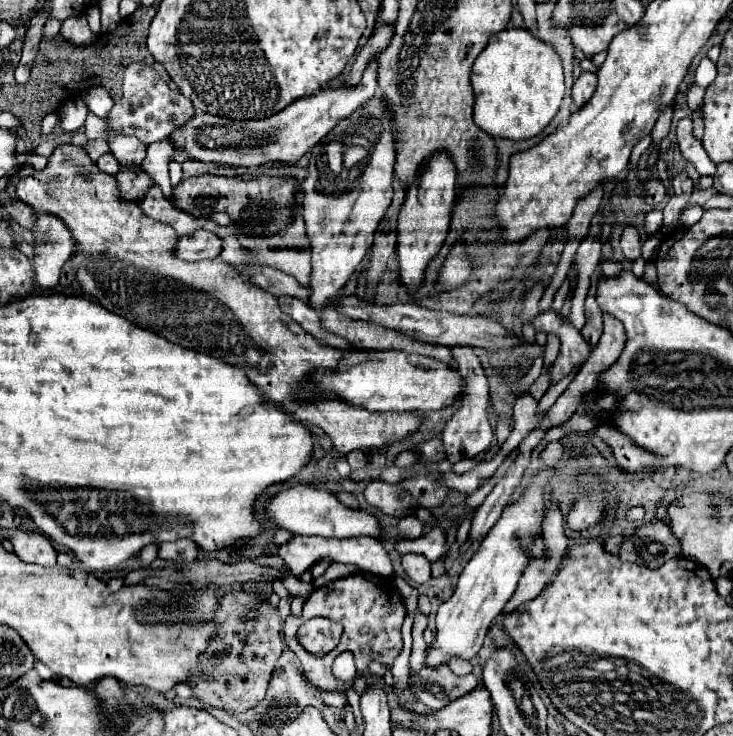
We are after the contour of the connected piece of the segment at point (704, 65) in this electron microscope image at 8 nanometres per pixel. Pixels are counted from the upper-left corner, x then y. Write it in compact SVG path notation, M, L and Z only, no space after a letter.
M701 57L697 69L695 69L695 85L707 89L715 79L715 63L709 57Z

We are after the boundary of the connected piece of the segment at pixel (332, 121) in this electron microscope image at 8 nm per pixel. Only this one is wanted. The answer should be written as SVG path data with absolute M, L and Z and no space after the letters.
M377 63L369 65L363 73L361 83L355 89L339 87L339 89L325 89L315 95L297 99L295 103L287 105L273 117L259 119L259 121L233 121L215 115L195 115L185 129L171 133L169 141L175 149L185 151L189 159L195 161L215 161L227 165L263 165L269 161L283 161L295 163L299 161L309 149L313 149L341 119L351 117L355 111L361 111L365 103L375 95L377 89Z

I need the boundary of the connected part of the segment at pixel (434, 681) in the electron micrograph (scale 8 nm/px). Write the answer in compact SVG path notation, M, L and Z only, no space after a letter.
M423 665L419 671L409 675L409 693L429 711L441 709L449 701L471 693L475 685L477 677L473 673L457 677L447 665L439 669Z

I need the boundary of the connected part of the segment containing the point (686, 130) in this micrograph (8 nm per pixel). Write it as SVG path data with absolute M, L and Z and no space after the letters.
M683 117L679 121L679 125L677 125L677 141L679 141L679 149L681 149L681 155L685 157L685 161L689 161L701 175L715 175L717 165L705 153L701 141L693 137L691 117Z

